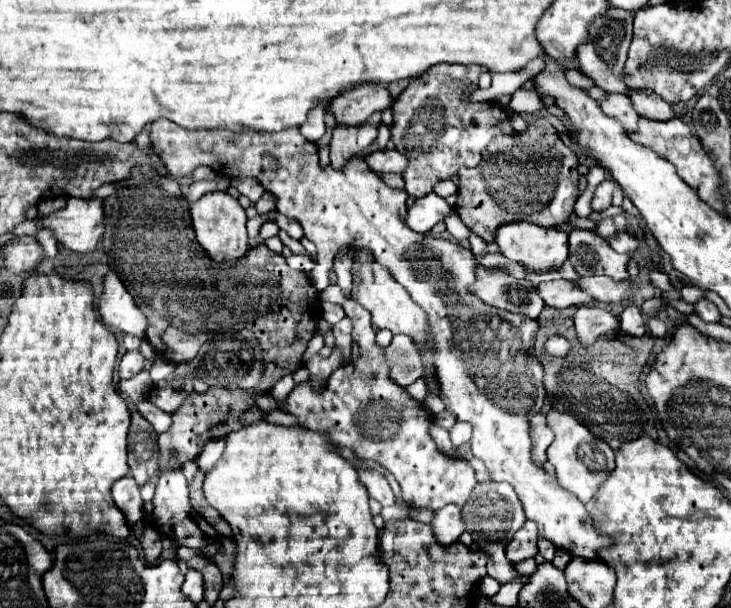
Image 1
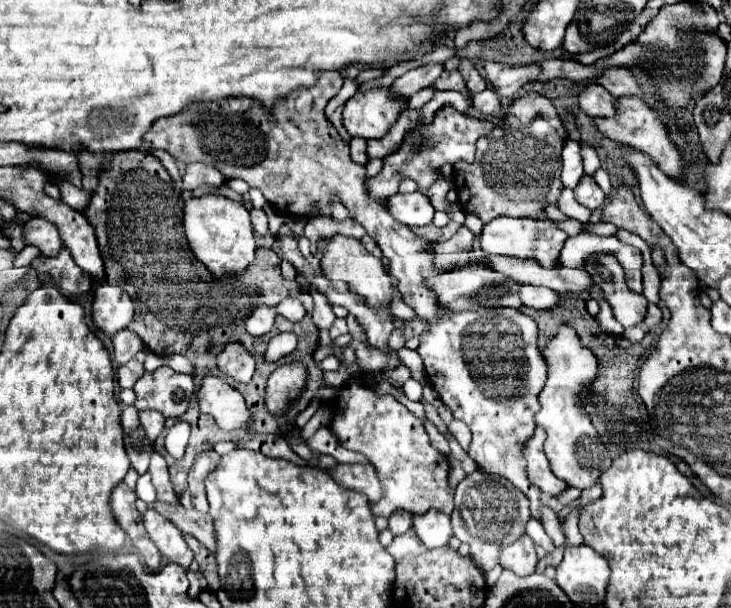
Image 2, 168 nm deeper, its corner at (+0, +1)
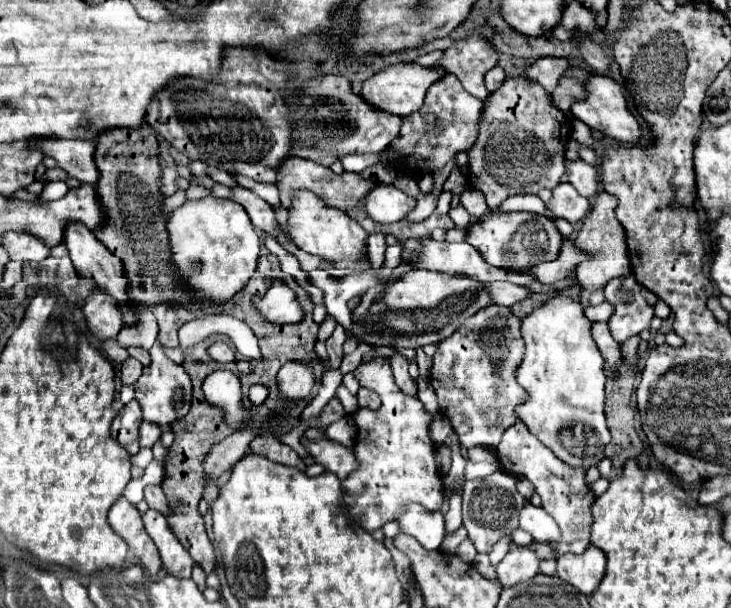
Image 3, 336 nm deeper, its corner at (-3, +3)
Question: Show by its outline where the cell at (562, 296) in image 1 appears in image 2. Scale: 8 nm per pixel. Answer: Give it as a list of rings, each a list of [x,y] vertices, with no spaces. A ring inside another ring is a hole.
[[[522,285],[520,287],[520,299],[526,307],[534,309],[552,309],[560,301],[560,293],[554,293],[554,289],[548,287],[534,287],[534,285]]]

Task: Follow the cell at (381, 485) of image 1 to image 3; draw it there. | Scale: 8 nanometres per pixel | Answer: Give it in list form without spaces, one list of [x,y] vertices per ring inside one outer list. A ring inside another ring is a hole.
[[[319,437],[315,441],[303,439],[303,445],[309,449],[309,455],[317,459],[327,471],[335,473],[341,481],[355,469],[355,457],[349,447],[343,447],[341,443],[335,443],[327,437]]]

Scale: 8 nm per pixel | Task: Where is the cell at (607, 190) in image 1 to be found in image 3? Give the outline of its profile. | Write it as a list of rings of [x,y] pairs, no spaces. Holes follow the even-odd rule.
[[[575,159],[565,161],[565,169],[569,171],[569,183],[583,195],[583,197],[595,197],[599,193],[599,173],[593,165]]]

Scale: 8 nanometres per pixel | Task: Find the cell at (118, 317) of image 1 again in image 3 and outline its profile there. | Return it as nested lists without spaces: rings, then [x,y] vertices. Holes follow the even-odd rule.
[[[93,291],[83,305],[83,315],[89,331],[99,339],[107,341],[115,337],[123,327],[119,305],[103,291]]]

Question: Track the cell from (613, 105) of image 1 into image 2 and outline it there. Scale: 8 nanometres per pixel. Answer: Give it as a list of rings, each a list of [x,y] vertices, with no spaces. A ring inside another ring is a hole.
[[[588,83],[588,87],[578,95],[578,105],[590,117],[616,115],[616,97],[598,83]]]

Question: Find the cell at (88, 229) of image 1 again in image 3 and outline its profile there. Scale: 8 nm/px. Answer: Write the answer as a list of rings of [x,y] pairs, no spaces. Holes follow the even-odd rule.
[[[5,233],[1,247],[9,253],[9,261],[43,261],[49,255],[49,247],[27,233]]]

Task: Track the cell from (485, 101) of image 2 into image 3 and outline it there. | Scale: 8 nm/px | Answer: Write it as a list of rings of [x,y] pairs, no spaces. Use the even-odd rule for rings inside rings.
[[[469,35],[449,49],[435,67],[443,67],[459,77],[465,91],[485,101],[489,91],[485,89],[483,77],[489,69],[499,65],[499,55],[483,35]]]

